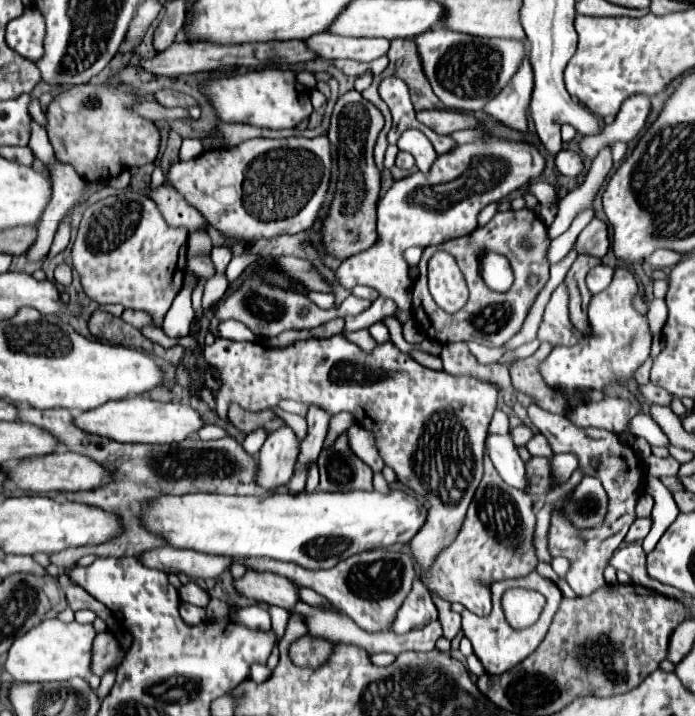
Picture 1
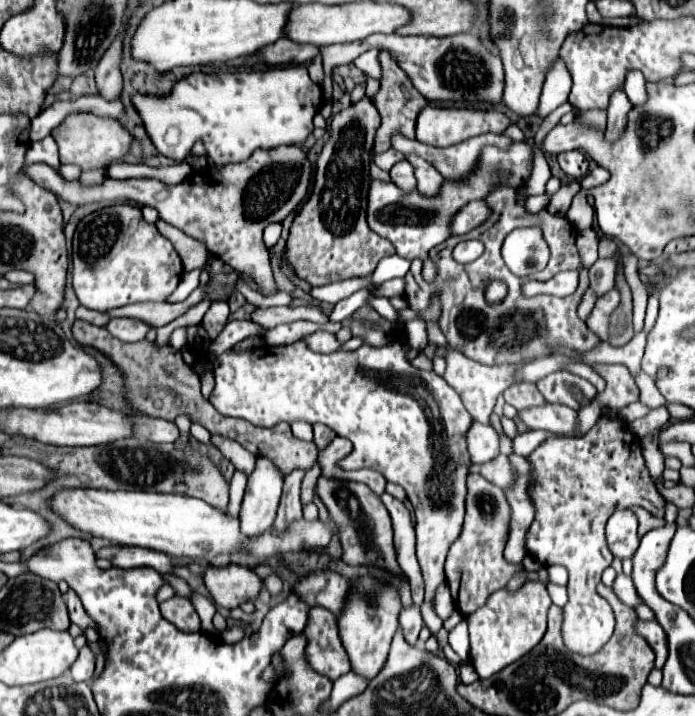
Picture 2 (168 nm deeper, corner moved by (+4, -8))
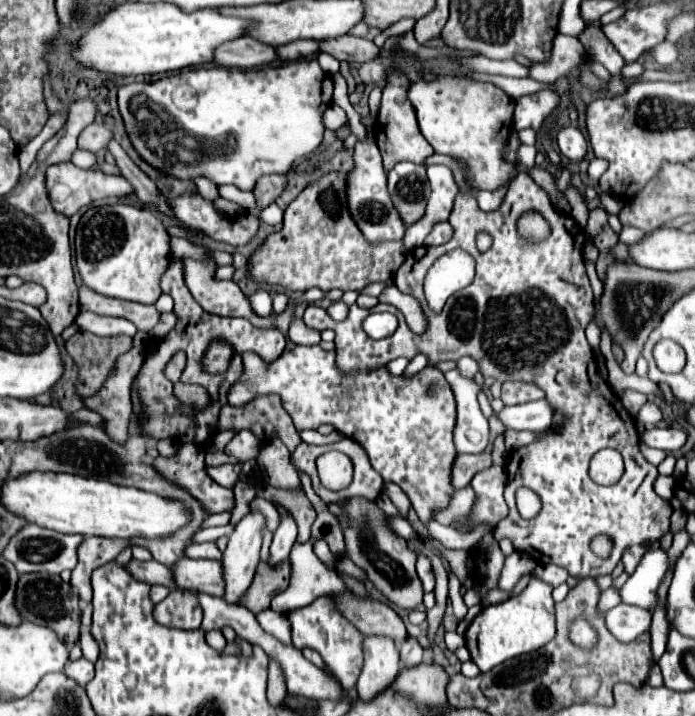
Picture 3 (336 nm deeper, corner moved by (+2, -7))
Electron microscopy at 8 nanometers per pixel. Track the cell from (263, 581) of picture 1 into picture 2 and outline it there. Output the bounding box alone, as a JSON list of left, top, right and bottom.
[203,564,263,610]

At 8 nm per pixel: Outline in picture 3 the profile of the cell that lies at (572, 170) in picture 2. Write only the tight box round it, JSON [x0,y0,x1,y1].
[557,127,587,161]

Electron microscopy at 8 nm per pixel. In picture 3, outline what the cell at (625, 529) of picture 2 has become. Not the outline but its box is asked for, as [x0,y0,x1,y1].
[623,545,651,575]

